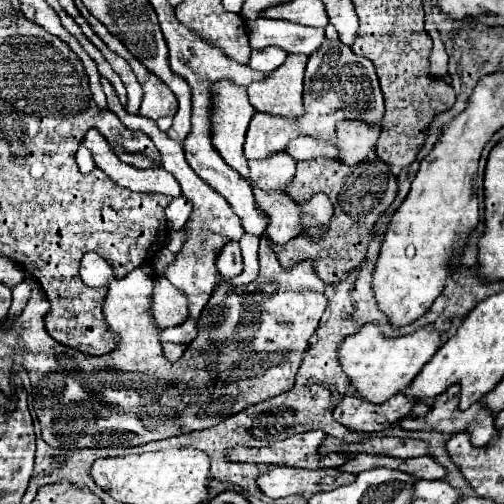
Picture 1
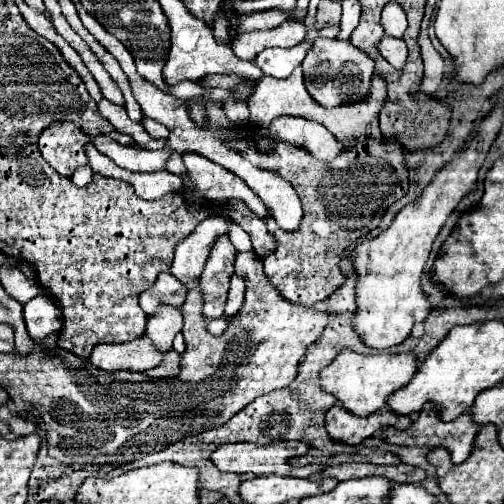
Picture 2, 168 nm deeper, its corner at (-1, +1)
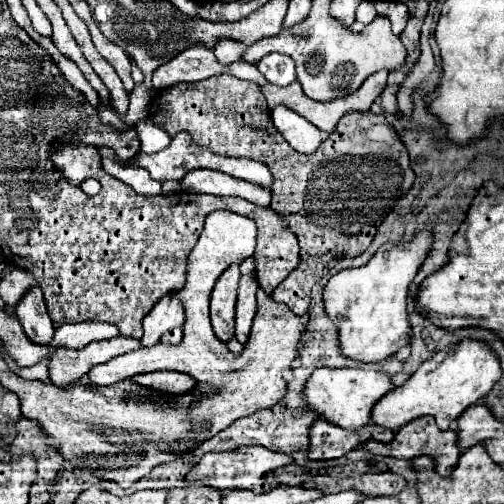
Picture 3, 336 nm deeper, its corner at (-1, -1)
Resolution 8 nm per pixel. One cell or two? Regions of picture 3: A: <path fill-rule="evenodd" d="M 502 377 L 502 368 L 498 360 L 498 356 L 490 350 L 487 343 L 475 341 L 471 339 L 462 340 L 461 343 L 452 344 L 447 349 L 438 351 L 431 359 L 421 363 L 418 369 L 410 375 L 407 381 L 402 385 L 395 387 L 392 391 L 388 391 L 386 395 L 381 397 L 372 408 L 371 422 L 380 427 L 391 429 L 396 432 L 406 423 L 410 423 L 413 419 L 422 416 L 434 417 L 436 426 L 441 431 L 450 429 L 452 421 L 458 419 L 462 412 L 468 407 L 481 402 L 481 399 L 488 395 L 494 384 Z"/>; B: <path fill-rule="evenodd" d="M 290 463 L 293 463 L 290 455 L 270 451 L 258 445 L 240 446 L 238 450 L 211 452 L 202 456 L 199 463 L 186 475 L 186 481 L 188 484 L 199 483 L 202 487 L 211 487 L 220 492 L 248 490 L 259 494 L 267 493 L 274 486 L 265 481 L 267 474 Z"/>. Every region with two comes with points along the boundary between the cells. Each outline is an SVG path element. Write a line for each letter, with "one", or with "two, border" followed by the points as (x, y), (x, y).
A: one
B: one

